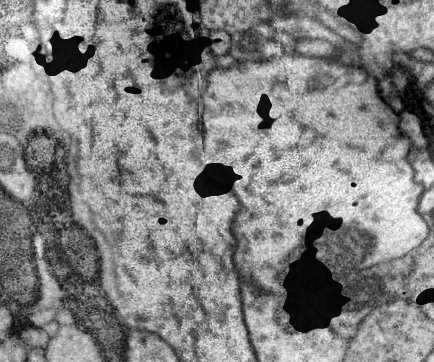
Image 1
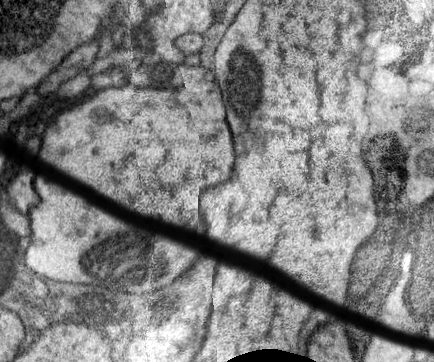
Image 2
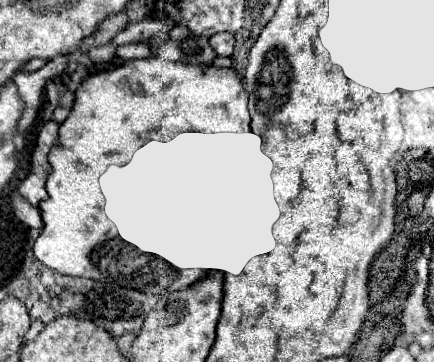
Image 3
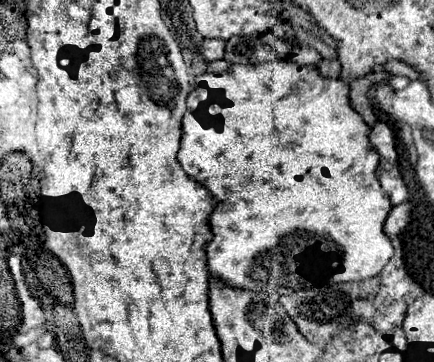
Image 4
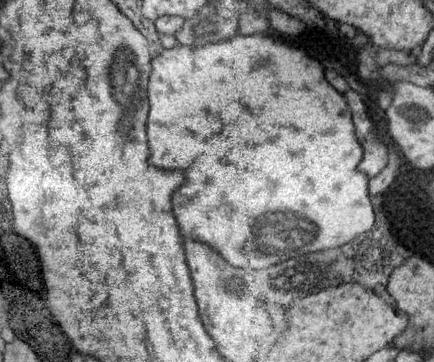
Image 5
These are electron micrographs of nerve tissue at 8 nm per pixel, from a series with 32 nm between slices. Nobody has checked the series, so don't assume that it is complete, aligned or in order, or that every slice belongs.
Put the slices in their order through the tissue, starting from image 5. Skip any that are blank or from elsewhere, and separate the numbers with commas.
5, 2, 3, 1, 4

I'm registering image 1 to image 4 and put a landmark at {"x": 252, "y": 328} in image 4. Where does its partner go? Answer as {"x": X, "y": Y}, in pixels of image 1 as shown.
{"x": 285, "y": 336}

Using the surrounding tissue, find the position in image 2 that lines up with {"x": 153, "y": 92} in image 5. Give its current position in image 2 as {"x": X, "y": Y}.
{"x": 219, "y": 102}

